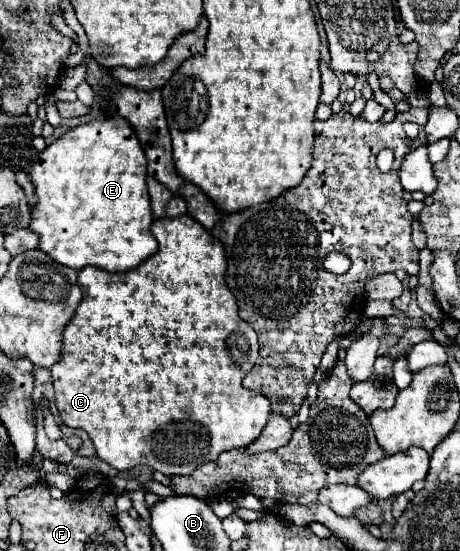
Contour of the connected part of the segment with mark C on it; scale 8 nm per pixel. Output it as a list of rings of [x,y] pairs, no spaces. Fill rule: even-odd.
[[[182,215],[182,217],[162,217],[152,223],[152,235],[160,243],[156,255],[148,257],[144,263],[130,271],[120,271],[120,273],[110,273],[100,267],[84,267],[78,273],[78,285],[82,289],[82,303],[78,305],[72,321],[64,329],[64,339],[62,339],[62,353],[60,361],[52,365],[52,383],[56,391],[56,407],[60,413],[60,419],[68,427],[78,427],[84,429],[96,449],[98,459],[110,463],[116,469],[132,469],[136,465],[150,465],[152,469],[164,473],[164,475],[188,475],[192,473],[198,465],[216,461],[220,453],[250,445],[256,441],[260,431],[264,429],[268,415],[270,415],[270,399],[264,397],[262,393],[256,393],[252,389],[242,387],[242,379],[246,373],[252,369],[252,365],[258,359],[258,341],[256,341],[256,331],[252,325],[240,319],[238,315],[238,305],[236,297],[232,297],[232,291],[226,287],[224,273],[226,273],[226,257],[224,257],[224,245],[216,241],[216,237],[210,235],[196,219]]]

